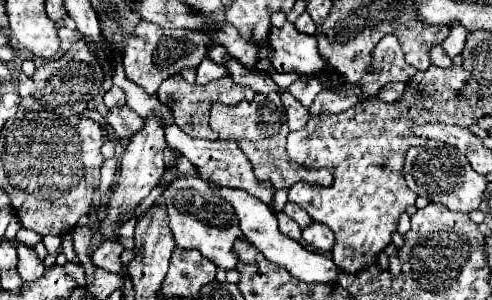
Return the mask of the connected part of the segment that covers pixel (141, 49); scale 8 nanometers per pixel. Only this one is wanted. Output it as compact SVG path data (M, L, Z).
M141 22L131 38L125 42L125 58L123 68L125 76L141 86L147 94L157 94L161 82L173 74L177 74L183 66L197 66L207 56L207 44L213 42L209 36L201 36L195 32L181 32L181 30L163 30L155 24Z

